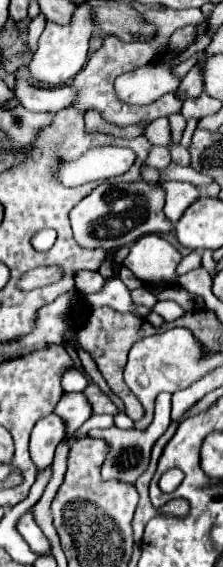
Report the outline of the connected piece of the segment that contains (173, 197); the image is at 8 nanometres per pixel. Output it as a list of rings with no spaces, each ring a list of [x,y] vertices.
[[[166,181],[162,187],[166,189],[164,215],[168,217],[168,221],[176,223],[182,217],[184,209],[196,201],[198,189],[192,183],[182,183],[182,181]]]

